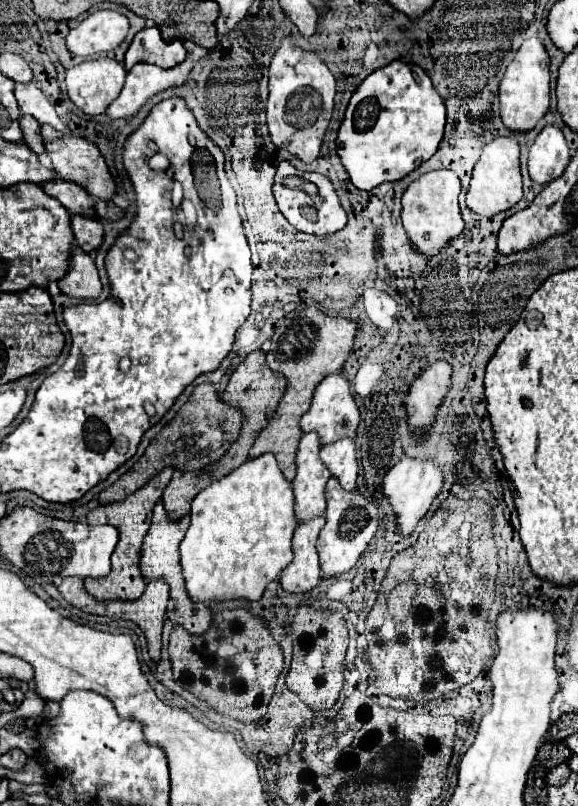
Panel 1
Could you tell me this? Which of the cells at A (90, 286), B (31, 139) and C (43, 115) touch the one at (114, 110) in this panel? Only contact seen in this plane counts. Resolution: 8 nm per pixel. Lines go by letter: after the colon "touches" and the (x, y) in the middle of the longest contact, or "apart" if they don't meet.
A: apart
B: apart
C: apart

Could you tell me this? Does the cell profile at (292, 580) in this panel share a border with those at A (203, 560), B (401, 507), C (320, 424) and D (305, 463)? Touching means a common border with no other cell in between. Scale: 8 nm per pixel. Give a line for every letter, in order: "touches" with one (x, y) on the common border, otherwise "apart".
A: touches (291, 552)
B: apart
C: apart
D: touches (311, 518)

